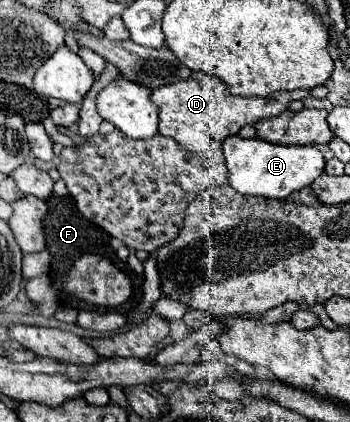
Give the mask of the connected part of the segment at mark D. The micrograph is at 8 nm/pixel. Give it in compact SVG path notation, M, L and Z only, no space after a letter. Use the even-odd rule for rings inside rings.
M195 71L187 77L187 81L151 89L151 101L157 105L161 115L161 135L175 139L181 149L193 153L219 149L223 139L229 135L237 135L245 123L255 125L261 119L277 117L289 107L291 101L305 99L307 95L309 91L279 91L271 93L271 97L237 97L227 91L227 85L223 85L223 81Z

